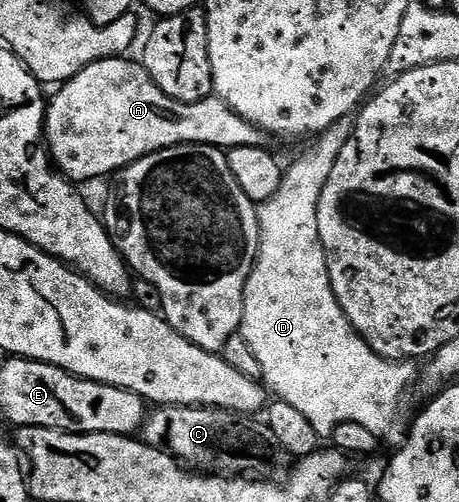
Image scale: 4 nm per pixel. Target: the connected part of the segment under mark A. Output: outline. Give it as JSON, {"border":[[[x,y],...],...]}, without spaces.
{"border":[[[122,56],[93,62],[80,70],[71,81],[60,83],[56,87],[57,95],[48,99],[45,107],[45,140],[49,157],[54,167],[70,182],[82,184],[92,178],[108,179],[114,172],[124,170],[151,152],[188,142],[218,146],[226,152],[237,146],[262,145],[261,127],[243,120],[243,116],[239,116],[223,99],[210,96],[198,102],[175,100],[157,87],[140,61],[132,62],[131,59]]]}

